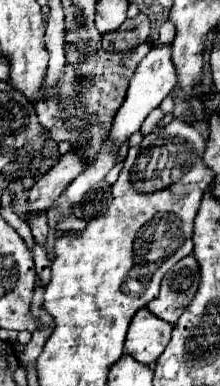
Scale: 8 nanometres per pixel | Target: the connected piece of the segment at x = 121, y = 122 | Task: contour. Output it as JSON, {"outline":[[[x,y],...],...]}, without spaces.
{"outline":[[[162,46],[162,48],[152,48],[148,52],[148,56],[138,64],[132,80],[130,80],[130,86],[128,86],[128,92],[126,92],[126,98],[122,102],[122,106],[118,108],[114,120],[112,120],[112,128],[98,152],[98,156],[94,158],[94,164],[90,164],[84,172],[80,172],[70,186],[66,186],[64,190],[64,196],[68,198],[70,206],[74,206],[76,202],[80,202],[84,198],[84,194],[98,182],[104,180],[104,176],[108,174],[108,170],[116,164],[116,158],[118,158],[118,148],[134,134],[140,130],[142,122],[146,120],[146,116],[156,110],[160,106],[160,102],[172,92],[176,84],[176,70],[174,70],[174,64],[170,60],[170,46]]]}

